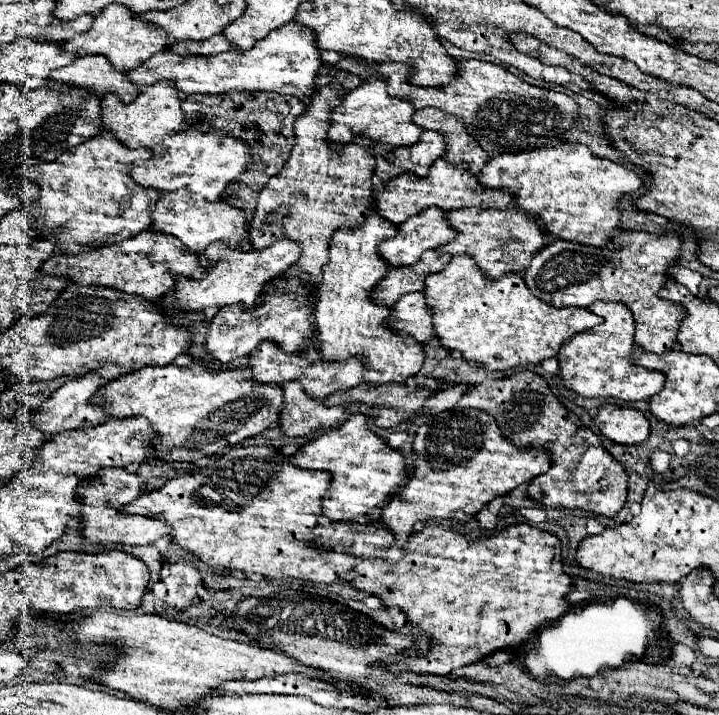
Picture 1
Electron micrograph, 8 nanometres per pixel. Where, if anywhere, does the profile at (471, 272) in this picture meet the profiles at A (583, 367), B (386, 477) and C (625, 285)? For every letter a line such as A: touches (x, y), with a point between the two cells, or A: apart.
A: touches (583, 330)
B: apart
C: touches (544, 300)

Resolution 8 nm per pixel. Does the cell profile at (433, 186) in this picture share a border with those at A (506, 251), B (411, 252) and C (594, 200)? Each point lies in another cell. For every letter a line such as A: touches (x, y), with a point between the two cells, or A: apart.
A: touches (481, 208)
B: touches (422, 211)
C: touches (497, 188)

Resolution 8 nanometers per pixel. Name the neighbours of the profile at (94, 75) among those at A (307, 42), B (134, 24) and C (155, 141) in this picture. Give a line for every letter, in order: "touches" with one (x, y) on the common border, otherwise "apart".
A: touches (132, 80)
B: touches (104, 56)
C: touches (120, 97)

